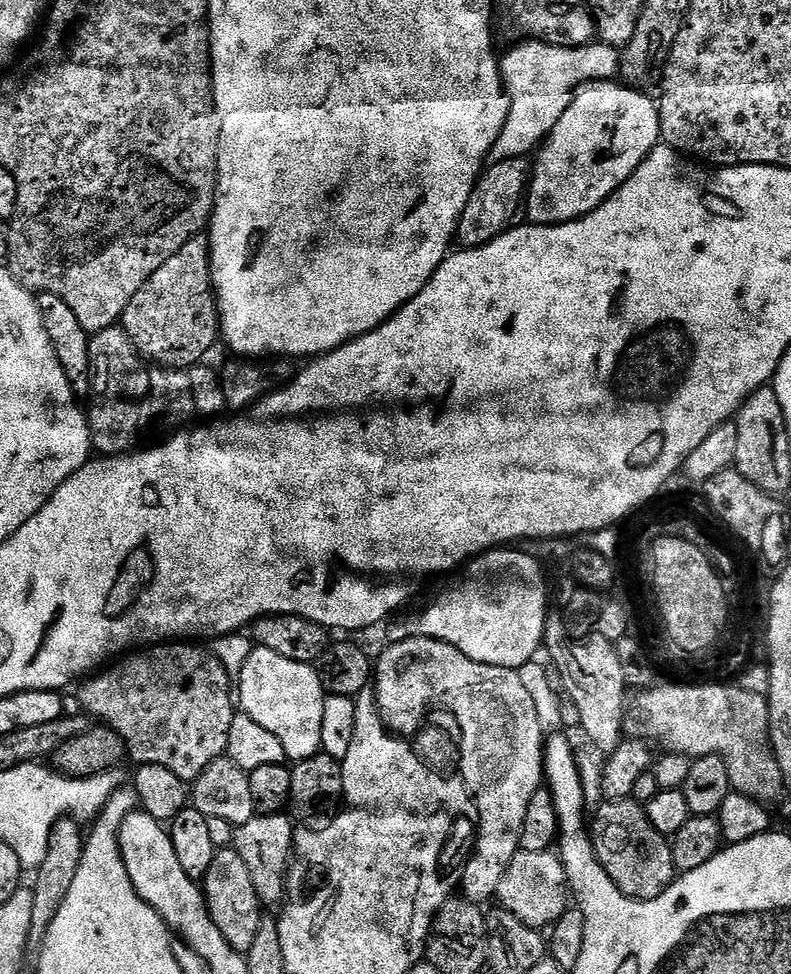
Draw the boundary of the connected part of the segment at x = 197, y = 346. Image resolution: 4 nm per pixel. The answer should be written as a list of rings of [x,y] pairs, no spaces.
[[[207,235],[190,238],[174,258],[160,269],[130,298],[122,317],[124,333],[145,361],[168,370],[191,370],[218,344],[220,309],[212,284],[212,245]]]

